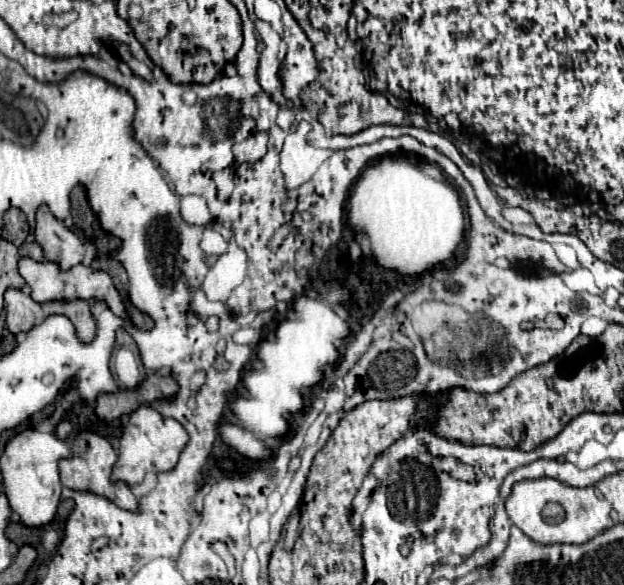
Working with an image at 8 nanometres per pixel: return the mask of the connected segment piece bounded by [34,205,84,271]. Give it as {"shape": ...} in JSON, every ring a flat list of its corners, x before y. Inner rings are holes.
{"shape":[[46,205,36,211,36,241,44,249,46,259,58,259,60,267,66,271,84,257,84,237,80,231,66,227,62,219,56,219]]}

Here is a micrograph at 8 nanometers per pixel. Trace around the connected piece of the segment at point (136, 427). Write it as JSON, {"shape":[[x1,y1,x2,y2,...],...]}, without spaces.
{"shape":[[140,405,130,415,128,425,124,427,124,433,120,439,120,449,118,449,118,461,112,467,114,479,122,479,128,485,136,485,136,483,142,483,144,475,150,471,152,473,170,471,170,467,174,467,174,463,178,463,178,455,180,455,182,447,186,445,186,439,188,439,188,433,176,419,160,415,150,405]]}

